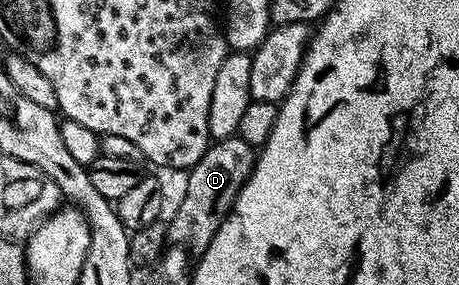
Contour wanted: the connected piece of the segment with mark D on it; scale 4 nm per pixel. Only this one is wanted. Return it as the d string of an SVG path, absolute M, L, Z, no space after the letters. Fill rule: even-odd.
M238 135L212 142L205 155L189 170L186 196L177 214L166 222L167 240L172 246L186 247L192 256L200 257L208 249L220 223L232 209L241 187L255 166L256 148Z

